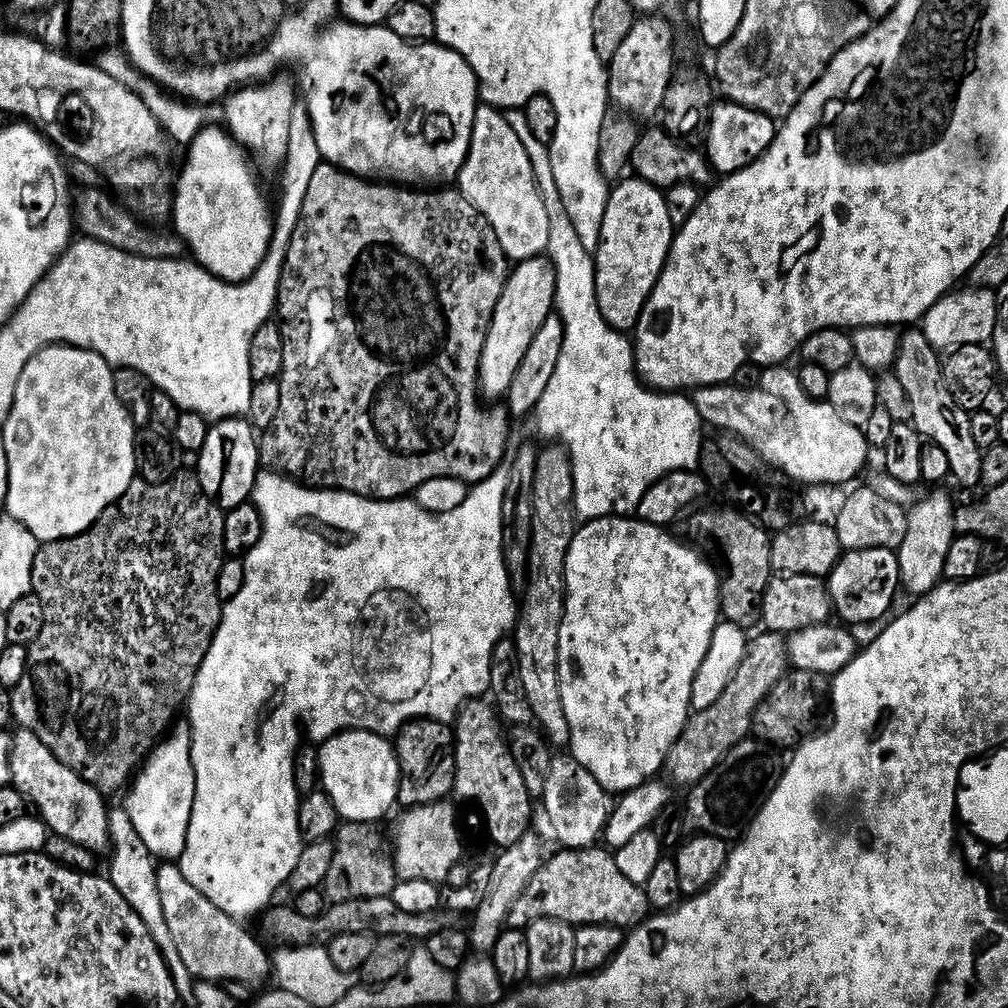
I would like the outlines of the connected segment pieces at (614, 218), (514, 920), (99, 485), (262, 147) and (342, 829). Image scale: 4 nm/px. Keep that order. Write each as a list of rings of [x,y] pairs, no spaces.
[[[639,178],[623,179],[613,187],[606,214],[600,228],[598,229],[598,250],[595,249],[594,259],[596,261],[596,297],[599,309],[608,325],[623,332],[635,329],[637,321],[640,320],[641,311],[658,278],[668,260],[669,250],[672,249],[673,238],[676,229],[670,218],[669,206],[665,193]]]
[[[600,846],[569,848],[541,863],[534,878],[530,878],[530,884],[522,890],[522,896],[512,904],[507,927],[524,930],[535,920],[557,920],[573,926],[609,924],[628,930],[641,923],[649,912],[643,887],[630,882],[630,878],[618,870],[618,862],[611,851]]]
[[[46,346],[36,357],[22,370],[18,378],[18,386],[14,394],[14,406],[10,410],[10,418],[2,426],[2,439],[6,442],[6,458],[10,466],[8,475],[8,507],[7,515],[13,516],[34,538],[41,542],[49,540],[68,540],[71,536],[82,534],[98,522],[98,518],[115,504],[122,494],[137,479],[138,469],[136,466],[136,438],[138,435],[137,425],[133,424],[126,406],[118,402],[118,394],[114,390],[114,369],[111,364],[107,364],[96,352],[91,352],[85,348],[73,348],[71,346]]]
[[[276,76],[268,81],[249,85],[233,91],[224,101],[224,122],[229,135],[241,148],[254,157],[254,164],[261,173],[279,173],[284,167],[288,152],[290,125],[294,104],[298,99],[295,83],[288,78]]]
[[[341,823],[332,838],[333,857],[322,891],[325,901],[331,904],[362,898],[391,896],[400,879],[396,873],[393,857],[382,851],[384,840],[378,828],[368,823]]]

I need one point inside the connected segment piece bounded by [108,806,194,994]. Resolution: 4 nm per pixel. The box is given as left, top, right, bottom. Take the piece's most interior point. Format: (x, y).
(134, 870)

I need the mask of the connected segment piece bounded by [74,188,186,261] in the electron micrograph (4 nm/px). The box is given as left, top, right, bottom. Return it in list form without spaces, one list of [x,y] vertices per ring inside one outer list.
[[[84,188],[81,192],[75,193],[74,224],[79,231],[80,228],[84,231],[81,233],[87,239],[97,240],[106,246],[114,246],[114,250],[122,250],[126,254],[141,256],[147,260],[179,261],[183,257],[180,255],[185,255],[186,245],[175,231],[161,230],[159,227],[149,226],[144,221],[136,219],[127,208],[117,203],[107,191],[105,192],[100,188]]]

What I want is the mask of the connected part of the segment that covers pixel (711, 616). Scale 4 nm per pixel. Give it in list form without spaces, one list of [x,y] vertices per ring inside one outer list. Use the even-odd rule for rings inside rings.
[[[607,516],[601,520],[581,523],[576,530],[570,550],[566,554],[564,571],[564,617],[560,623],[558,642],[558,666],[560,667],[560,693],[566,718],[570,722],[572,742],[570,755],[610,794],[623,794],[648,783],[665,765],[668,751],[680,737],[692,712],[692,687],[694,678],[710,650],[714,630],[721,623],[720,614],[720,572],[712,569],[698,553],[687,548],[680,540],[675,540],[661,525],[648,524],[639,518]]]

